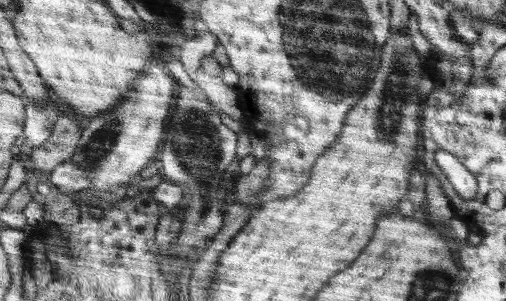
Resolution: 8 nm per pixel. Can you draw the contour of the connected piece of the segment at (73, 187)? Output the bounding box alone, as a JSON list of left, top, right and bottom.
[49,159,94,196]

